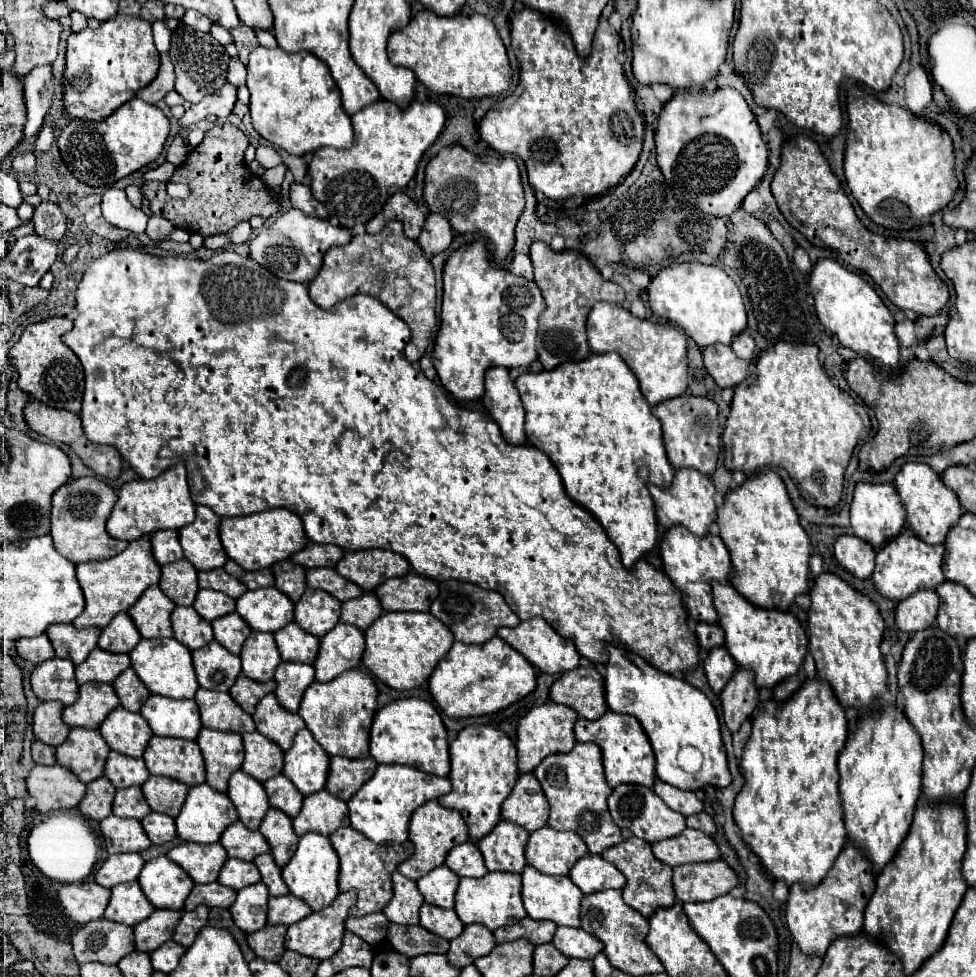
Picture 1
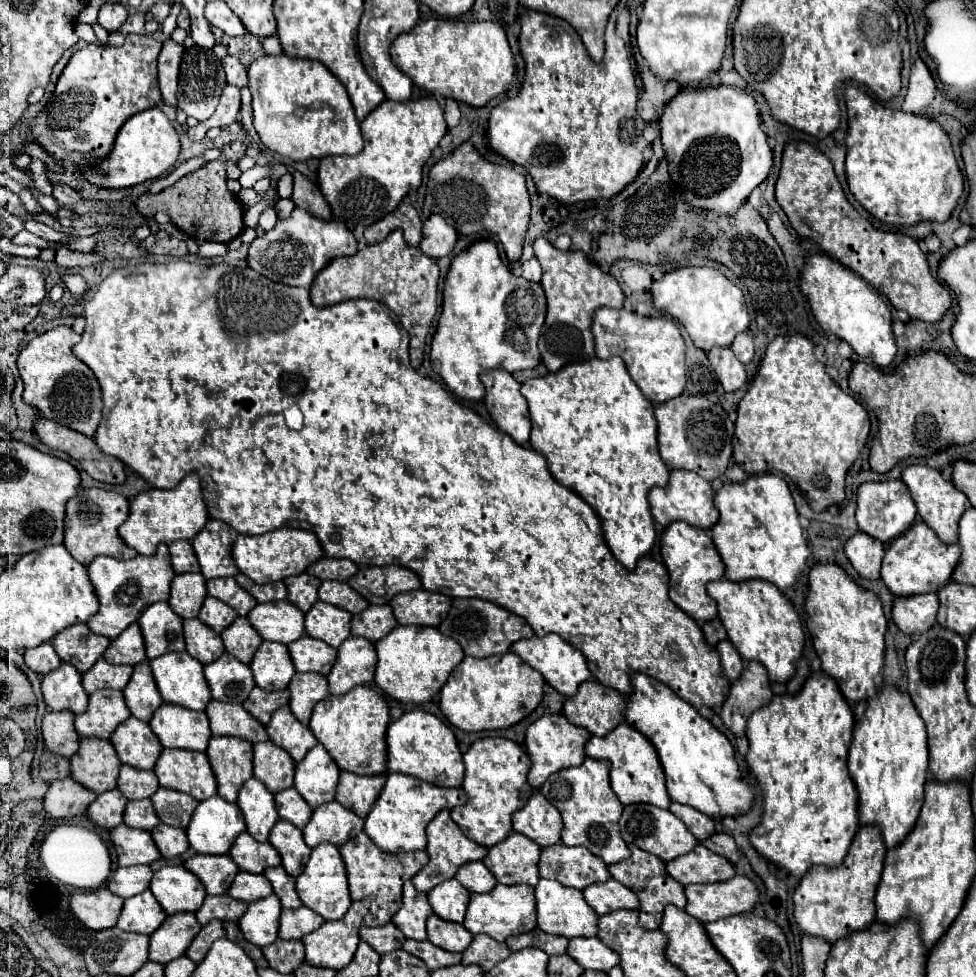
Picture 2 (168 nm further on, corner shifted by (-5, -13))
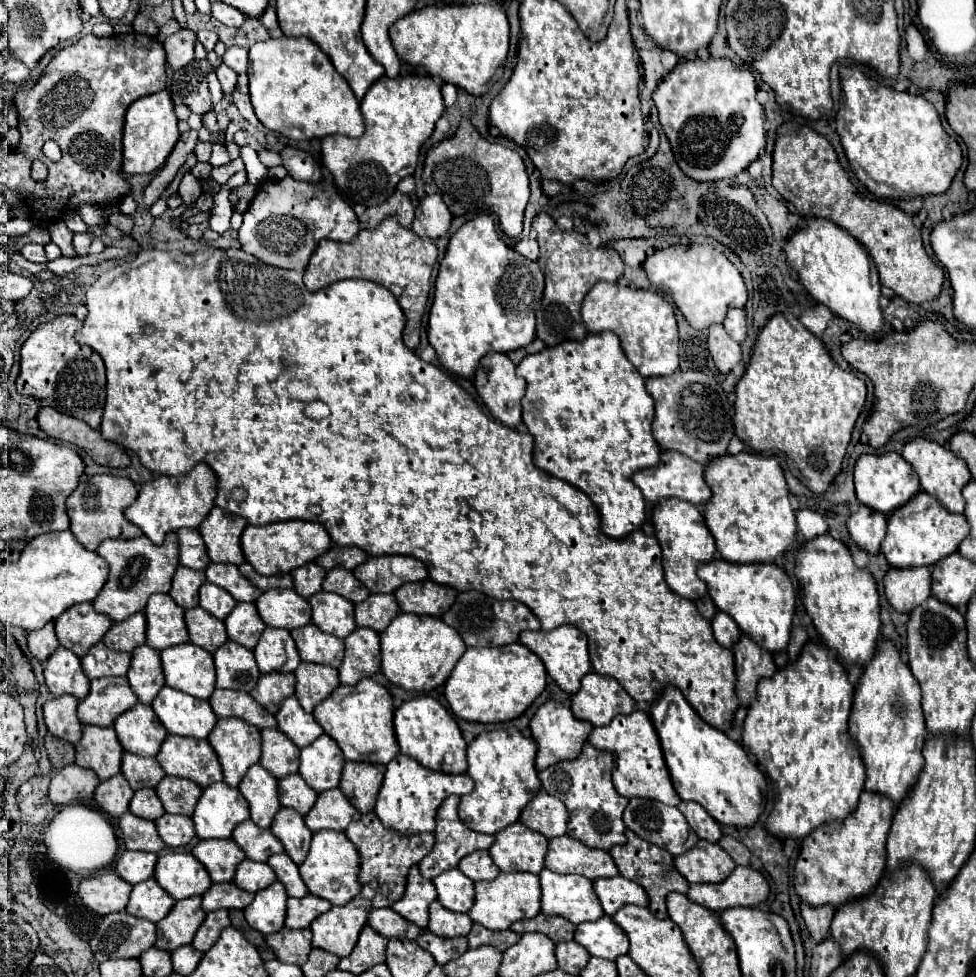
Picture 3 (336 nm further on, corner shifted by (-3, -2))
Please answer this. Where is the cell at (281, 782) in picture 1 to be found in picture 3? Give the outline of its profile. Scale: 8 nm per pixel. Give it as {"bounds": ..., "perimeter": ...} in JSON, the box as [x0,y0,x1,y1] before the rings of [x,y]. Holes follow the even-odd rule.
{"bounds":[278,773,318,815],"perimeter":[[[298,773],[278,781],[278,795],[280,795],[282,807],[292,807],[300,815],[306,815],[318,797],[318,793],[312,787],[308,787]]]}

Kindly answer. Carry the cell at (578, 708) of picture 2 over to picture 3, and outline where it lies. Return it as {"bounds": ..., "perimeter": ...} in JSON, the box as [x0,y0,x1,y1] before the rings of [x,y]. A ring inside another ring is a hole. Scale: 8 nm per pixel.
{"bounds":[572,673,636,727],"perimeter":[[[588,673],[582,679],[582,687],[572,695],[572,711],[578,719],[590,721],[594,727],[610,723],[616,715],[628,715],[636,707],[636,701],[620,687],[612,677]]]}

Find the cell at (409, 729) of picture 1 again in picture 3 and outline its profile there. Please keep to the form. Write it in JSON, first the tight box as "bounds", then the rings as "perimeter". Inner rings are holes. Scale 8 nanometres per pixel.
{"bounds":[394,695,466,773],"perimeter":[[[428,695],[414,697],[402,703],[394,713],[394,727],[400,751],[418,759],[418,763],[426,765],[428,769],[442,771],[442,773],[466,773],[466,741],[460,733],[458,723],[454,717],[442,707],[436,699]]]}

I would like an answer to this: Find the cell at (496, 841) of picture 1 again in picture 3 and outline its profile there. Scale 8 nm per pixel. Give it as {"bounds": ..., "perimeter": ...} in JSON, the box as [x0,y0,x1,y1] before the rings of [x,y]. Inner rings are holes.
{"bounds":[490,823,548,873],"perimeter":[[[514,823],[496,835],[490,847],[492,861],[500,871],[528,871],[540,873],[544,869],[544,857],[548,851],[548,839],[530,831],[522,823]]]}

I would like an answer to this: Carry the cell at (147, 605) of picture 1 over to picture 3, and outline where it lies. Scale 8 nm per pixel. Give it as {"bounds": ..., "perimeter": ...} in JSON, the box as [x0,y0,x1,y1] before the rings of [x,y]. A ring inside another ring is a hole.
{"bounds":[146,593,188,651],"perimeter":[[[166,593],[150,597],[146,609],[146,645],[162,651],[172,645],[188,643],[188,631],[184,623],[184,609],[174,603]]]}

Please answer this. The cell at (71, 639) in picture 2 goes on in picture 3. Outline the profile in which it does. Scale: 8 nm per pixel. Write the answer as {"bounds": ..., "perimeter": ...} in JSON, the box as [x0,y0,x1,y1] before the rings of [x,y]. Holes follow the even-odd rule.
{"bounds":[56,603,114,657],"perimeter":[[[78,603],[56,619],[56,635],[62,647],[84,657],[88,649],[104,637],[112,623],[114,621],[110,621],[108,615],[98,613],[92,603]]]}

